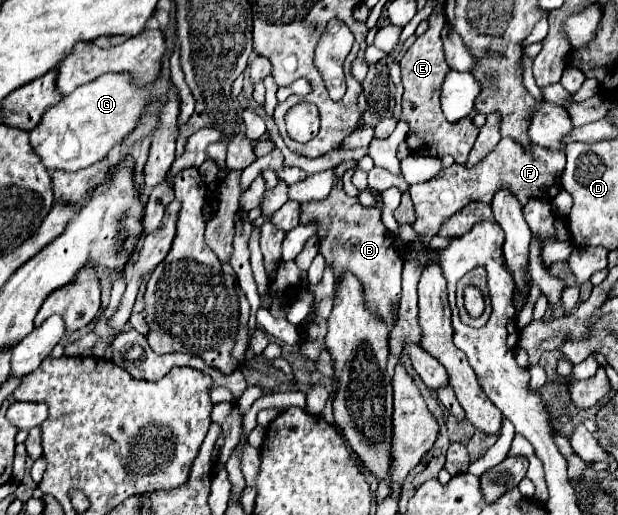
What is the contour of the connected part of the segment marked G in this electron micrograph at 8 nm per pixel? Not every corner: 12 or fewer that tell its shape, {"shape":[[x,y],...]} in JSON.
{"shape":[[100,75],[28,131],[46,171],[102,161],[146,99]]}

